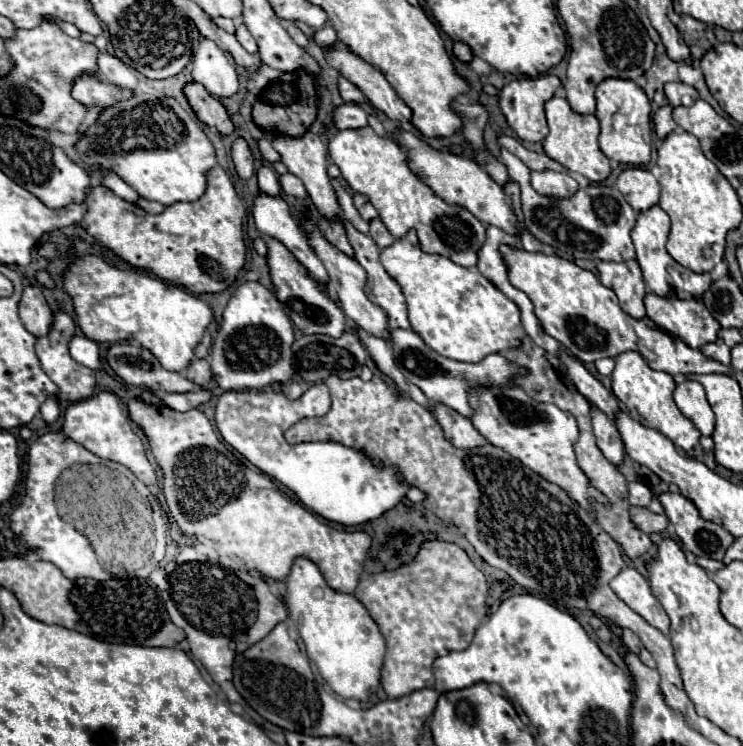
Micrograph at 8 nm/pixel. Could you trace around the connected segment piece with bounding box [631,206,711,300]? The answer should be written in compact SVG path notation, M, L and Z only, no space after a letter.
M649 208L647 212L639 212L637 214L637 224L631 232L635 250L637 250L637 262L643 270L643 278L645 284L649 286L651 292L655 292L657 296L663 298L671 298L677 296L681 300L703 300L703 294L709 290L711 282L709 282L709 274L697 274L689 268L683 268L681 264L677 264L669 252L665 250L665 242L669 236L669 216L659 208Z

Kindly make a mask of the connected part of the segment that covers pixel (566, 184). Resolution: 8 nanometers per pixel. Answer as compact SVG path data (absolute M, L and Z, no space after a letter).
M531 172L531 186L541 194L549 198L569 198L579 190L579 184L569 176L561 172Z

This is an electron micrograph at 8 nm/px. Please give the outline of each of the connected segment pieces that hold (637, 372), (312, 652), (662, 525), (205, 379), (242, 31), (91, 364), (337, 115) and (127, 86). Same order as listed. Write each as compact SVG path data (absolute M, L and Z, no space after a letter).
M623 352L615 358L615 362L617 364L611 374L611 388L613 394L627 406L631 416L643 426L661 432L665 438L669 438L675 444L675 448L681 448L685 452L691 450L699 442L701 434L695 428L695 424L689 418L685 418L673 402L673 390L675 390L673 376L649 368L643 356L639 356L639 352Z
M305 558L295 560L291 574L284 582L289 620L297 624L309 660L317 666L319 674L337 696L367 702L381 680L385 640L365 606L353 594L331 590L319 568Z
M629 508L629 518L635 524L637 530L645 532L645 534L653 534L653 532L663 532L669 524L665 514L653 514L647 508Z
M195 358L189 368L187 368L187 378L191 382L195 382L197 386L207 386L211 382L211 366L209 366L209 360L207 358Z
M237 22L235 36L237 36L239 44L241 44L249 54L257 54L257 42L255 42L255 38L247 32L247 28L243 28L243 24L241 24L241 22Z
M75 336L71 340L71 344L69 344L69 350L71 350L71 356L79 364L83 364L83 366L87 366L91 370L101 370L103 364L101 364L101 358L99 358L99 346L91 338Z
M341 104L333 110L333 126L337 130L367 126L367 112L357 104Z
M99 54L99 74L103 76L105 82L121 88L121 90L129 90L135 92L137 90L137 76L135 70L127 64L123 64L119 58L109 56L109 54Z

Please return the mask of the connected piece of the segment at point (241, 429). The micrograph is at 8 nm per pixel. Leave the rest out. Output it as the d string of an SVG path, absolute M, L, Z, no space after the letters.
M323 382L313 384L299 400L289 400L285 394L277 394L271 390L241 390L241 392L223 392L217 400L215 408L215 424L227 444L231 444L237 452L241 452L251 464L255 464L261 472L269 474L283 486L287 486L291 492L297 494L297 498L303 502L305 508L313 510L315 514L339 522L343 526L357 526L369 520L379 518L383 512L391 510L409 490L407 484L401 484L397 480L397 474L393 468L375 468L367 456L361 452L355 452L353 448L347 448L337 442L305 442L305 444L287 444L283 438L285 430L299 422L301 418L315 418L329 412L331 396L327 392L327 386Z

